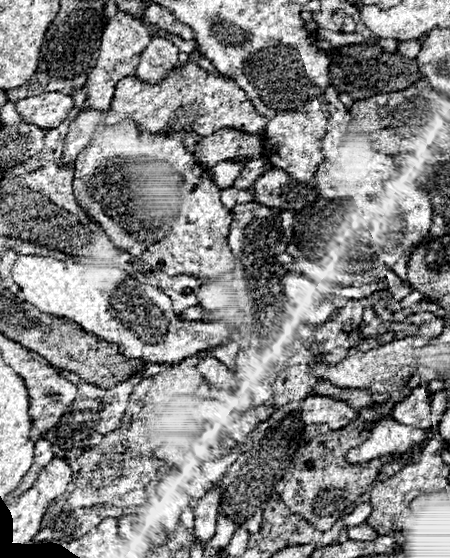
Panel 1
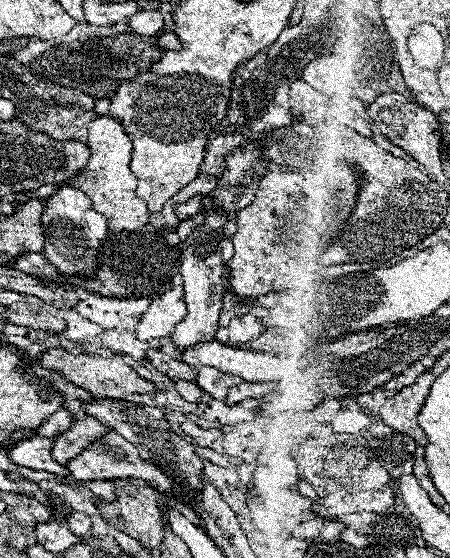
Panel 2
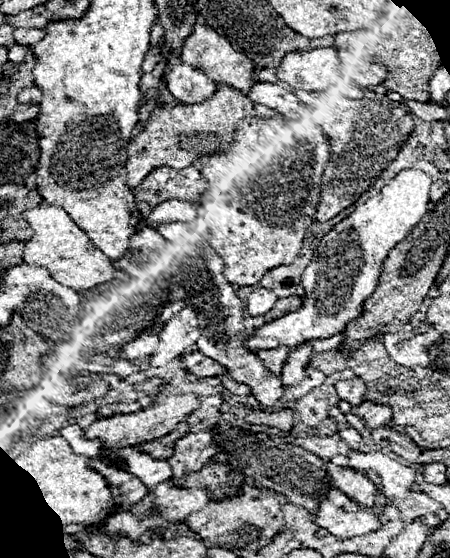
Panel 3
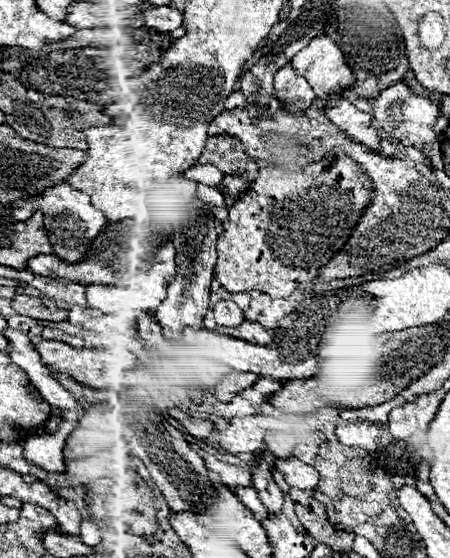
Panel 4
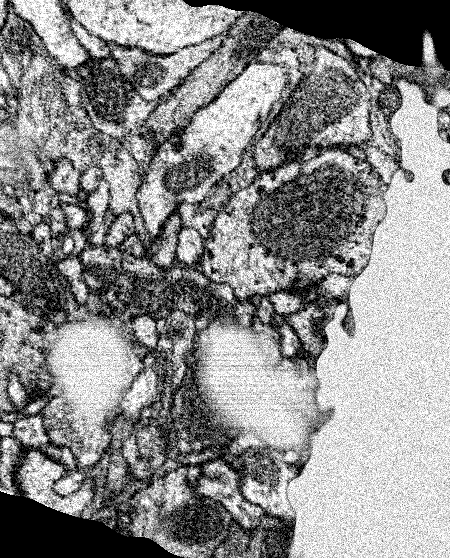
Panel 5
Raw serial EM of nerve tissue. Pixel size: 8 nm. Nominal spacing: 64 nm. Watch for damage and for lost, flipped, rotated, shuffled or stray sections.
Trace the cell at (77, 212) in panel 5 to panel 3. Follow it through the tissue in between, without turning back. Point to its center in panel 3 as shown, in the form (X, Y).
(351, 435)

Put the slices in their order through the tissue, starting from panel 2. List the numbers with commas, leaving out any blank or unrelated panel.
2, 4, 3, 1, 5

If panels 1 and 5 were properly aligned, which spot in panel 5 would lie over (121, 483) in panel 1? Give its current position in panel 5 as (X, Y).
(42, 111)

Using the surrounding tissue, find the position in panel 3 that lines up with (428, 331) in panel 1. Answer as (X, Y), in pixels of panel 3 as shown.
(62, 398)

